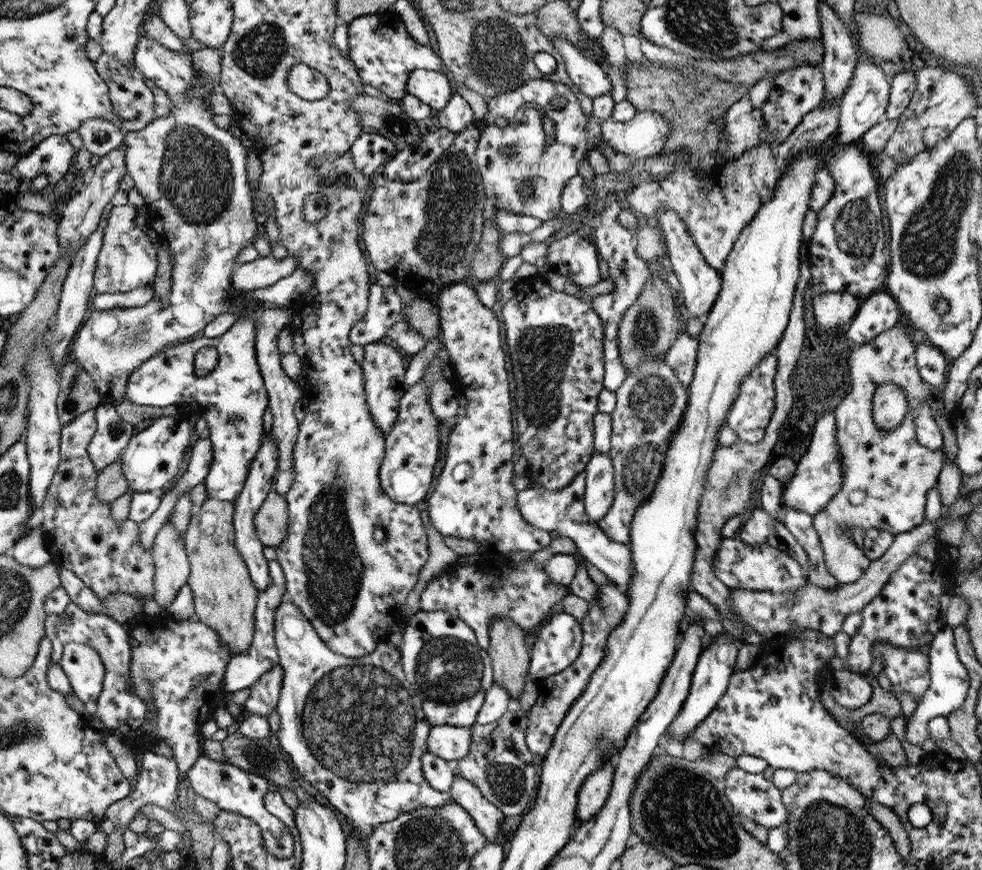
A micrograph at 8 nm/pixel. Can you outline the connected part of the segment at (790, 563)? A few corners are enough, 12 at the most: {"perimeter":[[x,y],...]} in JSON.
{"perimeter":[[723,538],[713,573],[728,588],[780,594],[808,583],[784,551]]}

